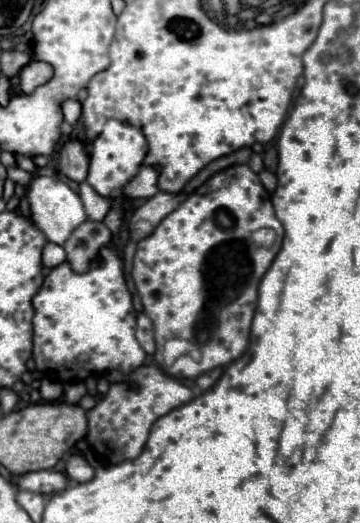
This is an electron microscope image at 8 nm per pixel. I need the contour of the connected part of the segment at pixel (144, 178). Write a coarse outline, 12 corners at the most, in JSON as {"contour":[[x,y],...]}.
{"contour":[[142,166],[126,186],[130,198],[158,194],[160,166]]}

